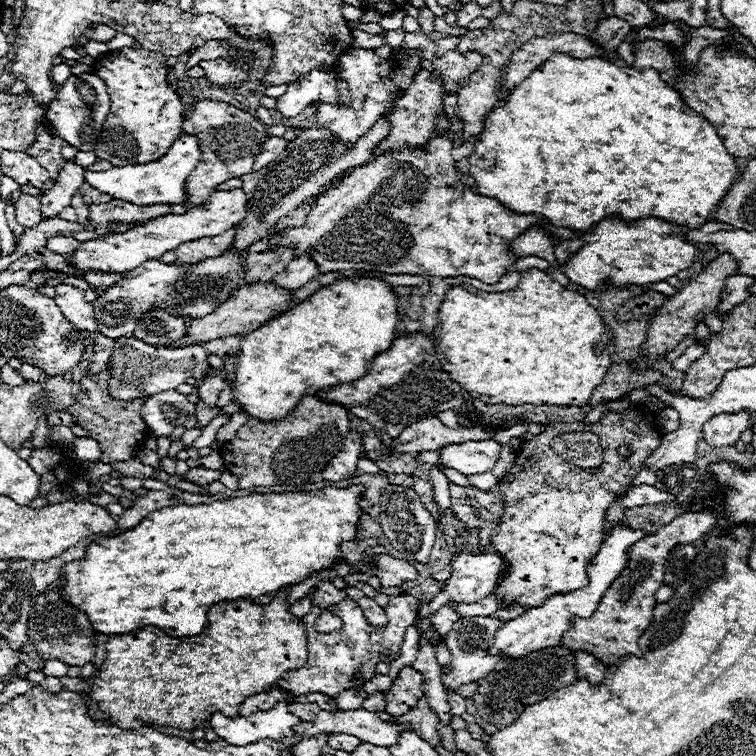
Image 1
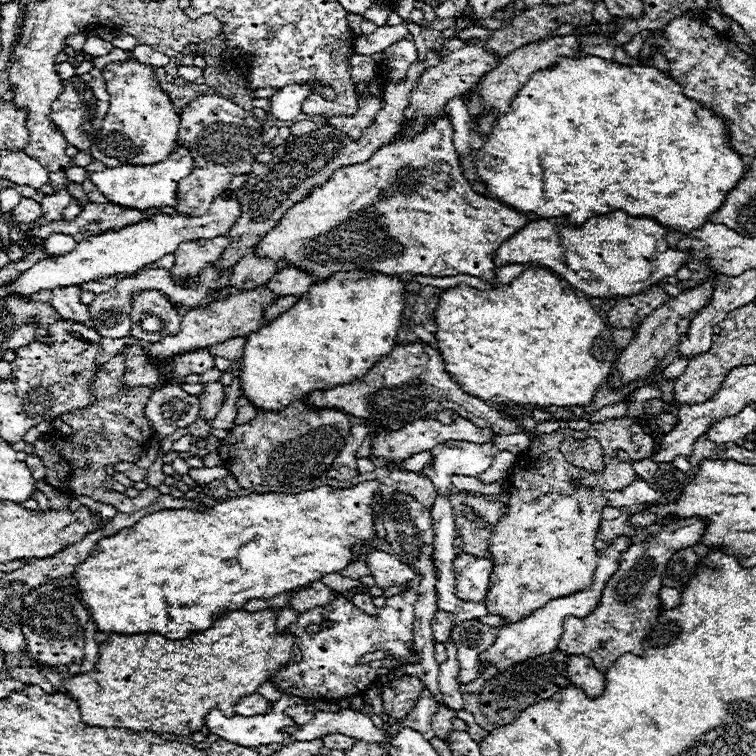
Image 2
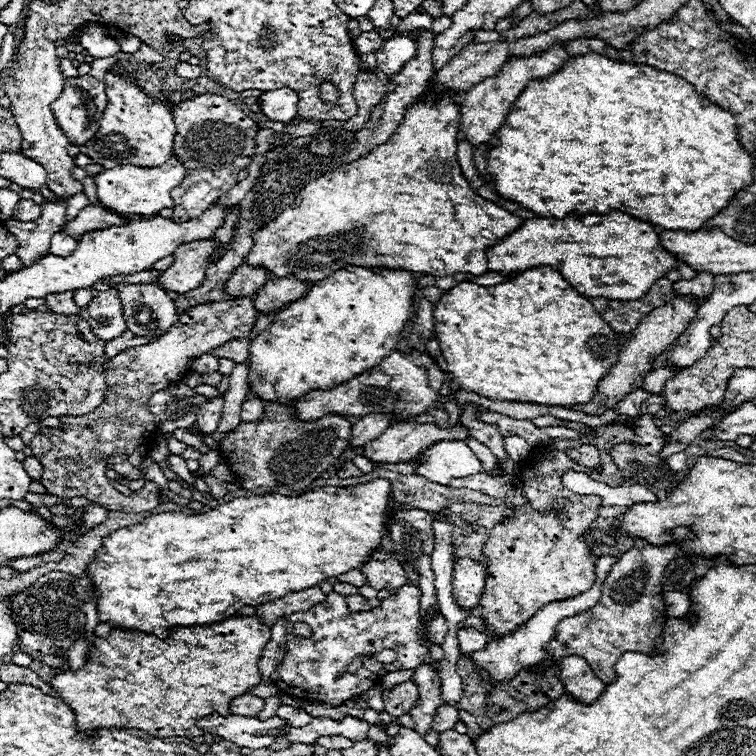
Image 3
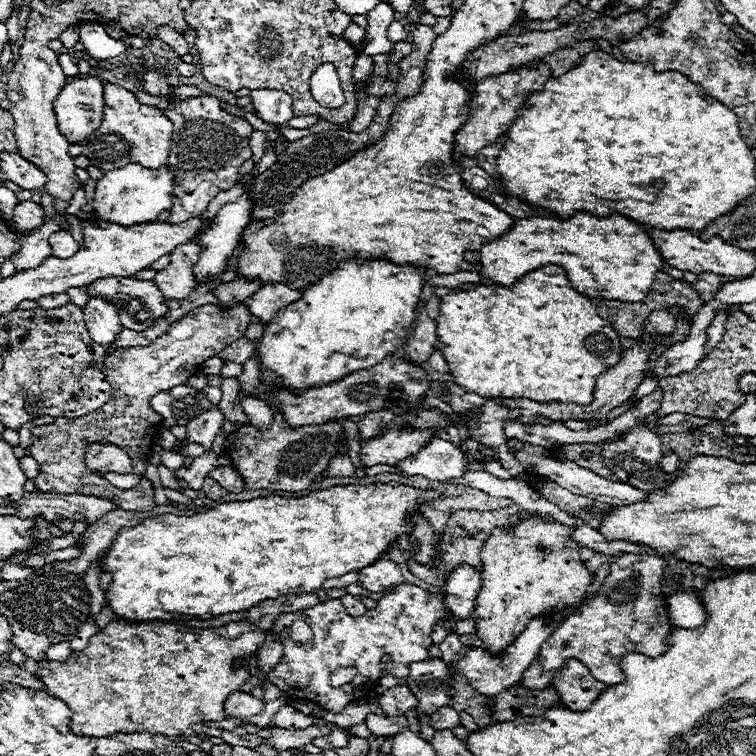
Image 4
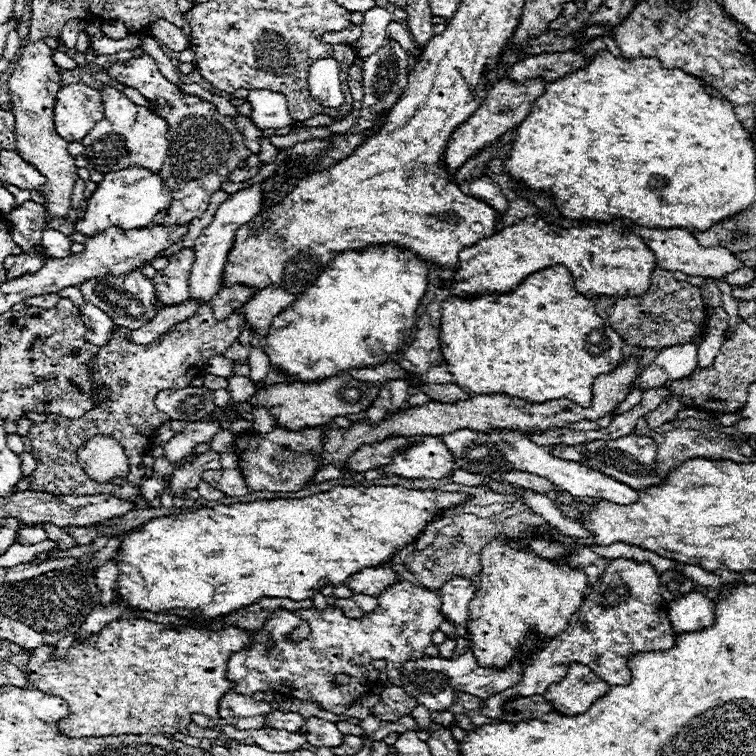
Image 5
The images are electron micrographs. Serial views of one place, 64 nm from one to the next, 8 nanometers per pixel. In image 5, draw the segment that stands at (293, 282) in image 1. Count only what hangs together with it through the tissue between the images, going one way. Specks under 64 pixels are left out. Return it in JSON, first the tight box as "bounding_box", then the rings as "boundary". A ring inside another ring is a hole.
{"bounding_box":[242,286,296,336],"boundary":[[[266,286],[262,290],[258,290],[244,306],[242,312],[248,320],[248,324],[260,334],[266,336],[270,322],[274,316],[278,316],[284,308],[288,308],[288,304],[292,304],[296,300],[294,294],[278,288],[278,286]]]}

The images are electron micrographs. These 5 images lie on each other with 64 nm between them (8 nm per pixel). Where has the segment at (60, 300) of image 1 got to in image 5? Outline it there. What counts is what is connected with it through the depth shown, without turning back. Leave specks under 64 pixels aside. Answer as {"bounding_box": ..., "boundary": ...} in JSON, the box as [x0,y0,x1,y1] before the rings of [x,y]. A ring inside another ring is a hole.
{"bounding_box":[24,294,60,308],"boundary":[[[40,294],[40,296],[32,296],[24,300],[28,306],[38,306],[38,308],[52,308],[60,302],[58,294]]]}

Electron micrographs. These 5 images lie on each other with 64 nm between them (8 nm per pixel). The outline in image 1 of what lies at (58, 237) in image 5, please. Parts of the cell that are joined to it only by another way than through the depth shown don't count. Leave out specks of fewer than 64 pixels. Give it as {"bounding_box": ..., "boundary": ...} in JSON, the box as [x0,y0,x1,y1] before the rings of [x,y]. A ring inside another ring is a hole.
{"bounding_box":[46,237,80,256],"boundary":[[[56,237],[50,238],[47,242],[46,248],[51,252],[62,254],[63,256],[70,256],[78,250],[80,242],[73,237]]]}

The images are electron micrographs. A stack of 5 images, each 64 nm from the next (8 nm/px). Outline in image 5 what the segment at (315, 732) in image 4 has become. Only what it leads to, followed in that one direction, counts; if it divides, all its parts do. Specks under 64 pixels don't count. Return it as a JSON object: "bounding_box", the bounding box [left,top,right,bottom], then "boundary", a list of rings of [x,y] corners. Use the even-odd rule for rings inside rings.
{"bounding_box":[216,726,308,752],"boundary":[[[218,726],[216,730],[226,732],[226,736],[234,738],[234,740],[252,738],[258,746],[262,746],[264,750],[272,750],[272,752],[292,752],[292,750],[300,750],[308,742],[306,740],[306,734],[288,732],[288,730],[274,730],[274,728],[236,730],[232,726]]]}

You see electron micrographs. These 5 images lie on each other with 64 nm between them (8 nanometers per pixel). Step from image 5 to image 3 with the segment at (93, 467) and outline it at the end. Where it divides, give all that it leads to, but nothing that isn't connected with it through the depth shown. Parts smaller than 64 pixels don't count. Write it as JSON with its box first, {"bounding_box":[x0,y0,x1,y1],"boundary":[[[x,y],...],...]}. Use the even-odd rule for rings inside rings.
{"bounding_box":[108,456,142,480],"boundary":[[[120,456],[120,458],[110,458],[108,460],[108,466],[112,468],[112,470],[116,470],[120,476],[124,476],[124,478],[130,478],[130,480],[140,480],[142,478],[142,470],[138,470],[138,468],[134,468],[124,456]]]}

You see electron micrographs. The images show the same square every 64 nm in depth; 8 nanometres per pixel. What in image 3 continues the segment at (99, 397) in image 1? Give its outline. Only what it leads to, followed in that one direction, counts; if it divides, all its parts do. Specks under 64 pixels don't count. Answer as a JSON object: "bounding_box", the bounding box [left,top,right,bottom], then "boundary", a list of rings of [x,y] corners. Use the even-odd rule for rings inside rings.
{"bounding_box":[30,296,260,514],"boundary":[[[254,296],[200,304],[180,314],[178,324],[158,340],[112,356],[102,370],[108,384],[108,396],[104,402],[92,410],[92,414],[60,418],[64,430],[42,428],[30,444],[34,452],[32,456],[36,456],[44,466],[40,482],[48,488],[48,492],[62,498],[84,496],[92,502],[108,506],[108,510],[126,514],[156,508],[160,502],[160,490],[156,484],[148,482],[132,496],[124,496],[118,490],[106,490],[106,458],[126,454],[132,466],[138,468],[142,458],[150,454],[156,442],[156,434],[152,434],[156,430],[156,420],[148,412],[150,396],[164,386],[180,382],[187,374],[190,358],[212,352],[232,338],[248,338],[258,314],[260,312],[254,308]]]}

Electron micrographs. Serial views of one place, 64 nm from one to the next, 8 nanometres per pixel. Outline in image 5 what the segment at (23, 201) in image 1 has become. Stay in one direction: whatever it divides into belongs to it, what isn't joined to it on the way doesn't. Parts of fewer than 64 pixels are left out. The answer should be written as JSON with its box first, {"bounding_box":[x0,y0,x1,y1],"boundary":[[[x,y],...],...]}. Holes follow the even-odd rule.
{"bounding_box":[6,200,46,252],"boundary":[[[28,200],[22,206],[16,206],[6,216],[6,220],[10,222],[10,232],[14,242],[24,252],[40,244],[40,232],[46,230],[46,210],[42,204]]]}

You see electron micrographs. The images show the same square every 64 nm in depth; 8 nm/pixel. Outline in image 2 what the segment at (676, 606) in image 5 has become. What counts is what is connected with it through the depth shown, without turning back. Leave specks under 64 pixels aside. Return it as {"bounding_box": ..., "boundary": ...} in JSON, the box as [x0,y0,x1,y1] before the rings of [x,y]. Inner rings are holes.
{"bounding_box":[660,586,680,608],"boundary":[[[662,586],[662,590],[660,590],[660,602],[662,602],[662,608],[678,606],[680,604],[680,592],[676,588]]]}

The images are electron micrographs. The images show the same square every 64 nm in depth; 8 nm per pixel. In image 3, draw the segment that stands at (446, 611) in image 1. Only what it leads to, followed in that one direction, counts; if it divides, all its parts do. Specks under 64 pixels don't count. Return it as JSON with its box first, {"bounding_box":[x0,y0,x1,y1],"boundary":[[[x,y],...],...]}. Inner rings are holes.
{"bounding_box":[428,614,448,644],"boundary":[[[442,614],[434,616],[434,618],[430,620],[430,626],[428,626],[428,640],[430,640],[432,644],[442,644],[446,632],[448,632],[448,626],[446,626],[444,616],[442,616]]]}

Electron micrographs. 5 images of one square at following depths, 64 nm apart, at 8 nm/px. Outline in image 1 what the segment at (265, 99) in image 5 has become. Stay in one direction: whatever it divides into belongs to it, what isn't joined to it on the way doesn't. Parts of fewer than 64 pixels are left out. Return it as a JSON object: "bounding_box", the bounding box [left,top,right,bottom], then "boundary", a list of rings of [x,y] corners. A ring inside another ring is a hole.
{"bounding_box":[276,68,340,116],"boundary":[[[316,68],[304,74],[302,80],[288,86],[286,94],[278,98],[276,110],[282,112],[282,116],[296,116],[312,102],[334,104],[338,102],[338,98],[340,92],[336,84],[336,74]]]}

